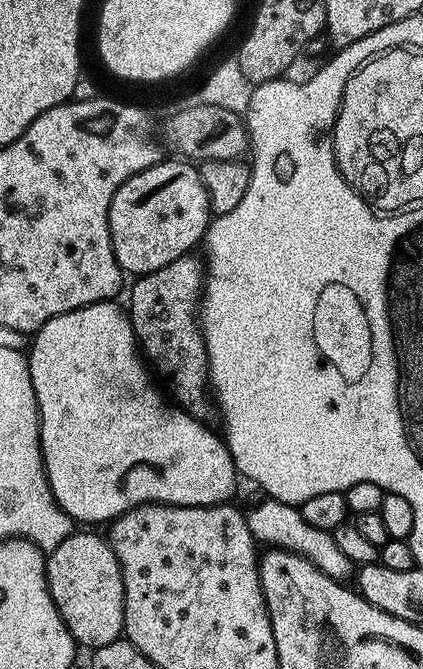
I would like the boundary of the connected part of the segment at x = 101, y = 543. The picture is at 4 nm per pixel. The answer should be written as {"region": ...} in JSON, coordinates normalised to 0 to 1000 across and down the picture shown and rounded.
{"region":[[[180,792],[109,831],[113,880],[137,918],[182,964],[225,972],[286,955],[293,942],[293,871],[279,834],[243,800]]]}

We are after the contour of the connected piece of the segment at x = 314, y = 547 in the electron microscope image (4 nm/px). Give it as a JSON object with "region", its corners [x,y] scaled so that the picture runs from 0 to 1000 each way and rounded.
{"region":[[[641,744],[619,747],[579,770],[591,795],[610,810],[626,812],[636,818],[664,819],[671,824],[704,828],[723,834],[728,840],[747,846],[773,862],[813,870],[837,855],[837,846],[825,834],[811,830],[809,822],[792,815],[783,795],[745,791],[714,774],[709,762],[690,753],[657,750]]]}

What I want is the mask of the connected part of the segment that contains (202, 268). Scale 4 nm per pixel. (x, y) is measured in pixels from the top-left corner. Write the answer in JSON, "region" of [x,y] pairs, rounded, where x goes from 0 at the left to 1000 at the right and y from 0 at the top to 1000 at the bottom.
{"region":[[[447,380],[402,392],[402,398],[383,398],[383,404],[364,404],[343,413],[319,414],[322,426],[312,430],[312,460],[307,477],[312,492],[348,543],[364,552],[366,561],[397,572],[407,584],[404,596],[452,622],[482,625],[492,616],[496,598],[496,570],[492,565],[492,525],[482,516],[482,493],[473,487],[473,457],[482,441],[487,395],[463,380]]]}

